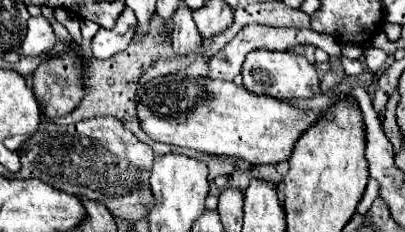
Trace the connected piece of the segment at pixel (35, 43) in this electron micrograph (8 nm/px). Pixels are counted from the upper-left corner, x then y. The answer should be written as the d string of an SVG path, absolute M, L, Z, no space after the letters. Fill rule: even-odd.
M29 18L29 26L27 26L27 36L21 44L23 56L39 56L39 54L47 54L53 46L57 44L57 38L53 34L51 24L43 18Z

